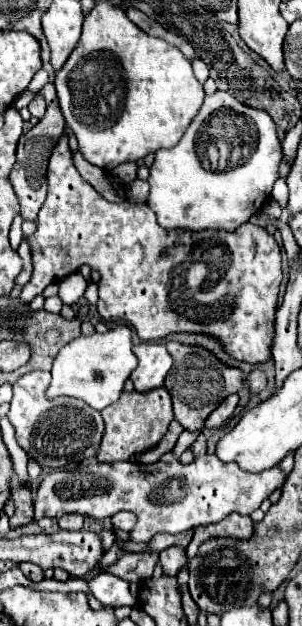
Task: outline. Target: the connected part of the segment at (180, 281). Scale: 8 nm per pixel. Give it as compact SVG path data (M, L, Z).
M63 135L57 147L53 149L47 171L49 191L37 217L37 231L33 235L25 235L25 241L29 243L33 255L33 275L19 293L21 303L31 303L33 297L41 295L41 291L49 283L53 283L53 279L59 281L65 275L79 271L79 267L89 265L91 269L101 271L97 309L105 321L125 321L137 331L143 341L163 339L169 333L179 331L209 333L225 345L225 349L233 355L235 361L267 361L273 343L277 295L283 279L281 251L273 235L269 235L259 225L243 223L233 233L205 229L193 235L193 231L183 231L183 241L177 241L179 231L173 229L169 231L169 245L165 245L167 231L157 223L155 213L145 203L109 203L107 199L101 199L101 195L93 187L89 187L85 179L81 179L79 171L73 165L67 141L69 137Z

